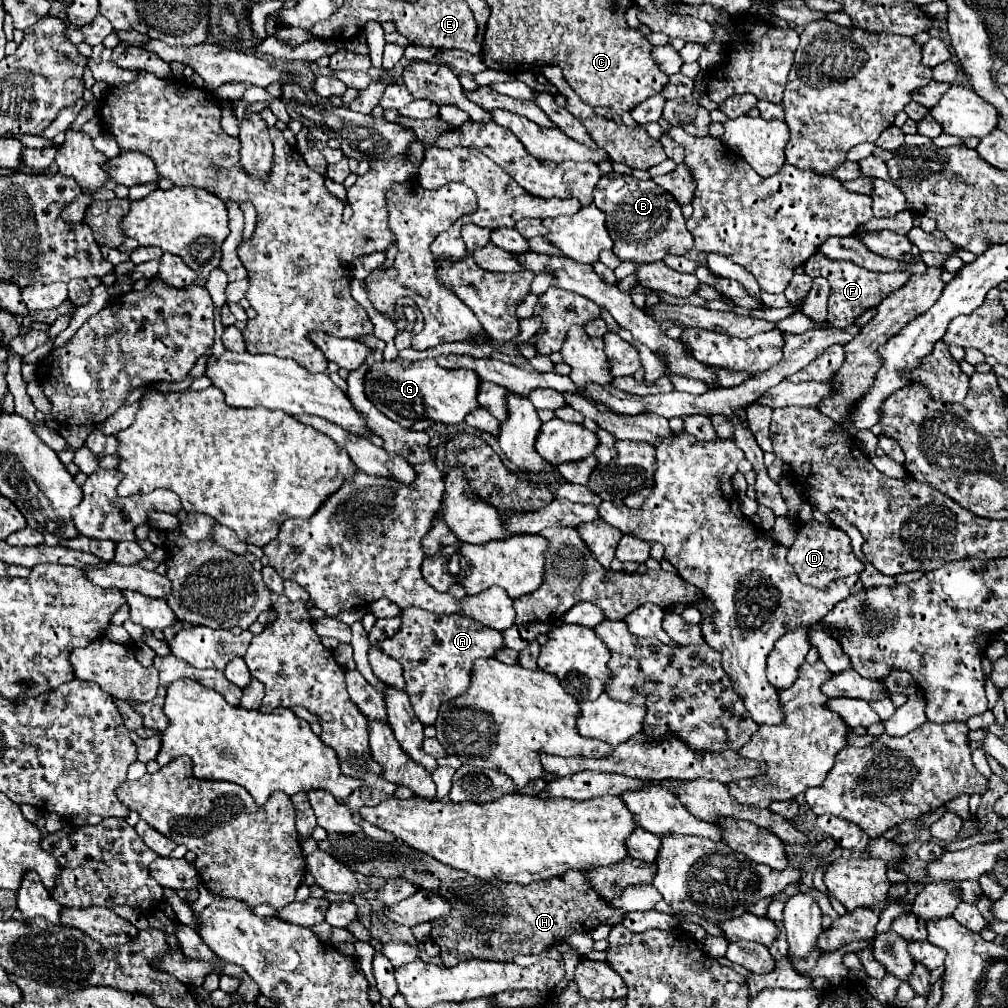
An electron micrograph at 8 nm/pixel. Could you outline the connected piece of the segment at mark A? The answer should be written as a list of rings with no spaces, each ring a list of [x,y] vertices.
[[[408,606],[402,610],[400,618],[400,630],[392,638],[380,640],[378,646],[384,650],[384,654],[402,664],[406,694],[414,714],[424,726],[432,726],[442,702],[458,698],[470,688],[474,662],[478,658],[494,658],[496,652],[504,648],[504,638],[502,632],[490,630],[472,618],[462,618],[462,614],[434,614]]]

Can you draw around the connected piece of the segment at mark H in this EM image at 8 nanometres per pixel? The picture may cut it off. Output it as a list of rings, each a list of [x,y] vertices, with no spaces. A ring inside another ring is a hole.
[[[364,832],[360,836],[328,834],[322,842],[318,842],[318,848],[348,866],[352,872],[360,872],[364,876],[376,874],[382,878],[408,878],[416,886],[438,892],[450,900],[454,904],[454,912],[432,922],[432,940],[440,946],[440,958],[446,968],[470,958],[510,962],[518,954],[540,954],[566,940],[568,934],[590,932],[600,924],[616,926],[626,916],[624,910],[616,910],[602,900],[596,890],[590,888],[586,876],[578,874],[578,870],[570,870],[564,876],[550,878],[546,882],[510,886],[510,882],[502,880],[470,878],[470,874],[454,870],[452,866],[446,866],[402,842],[382,844],[368,838]]]

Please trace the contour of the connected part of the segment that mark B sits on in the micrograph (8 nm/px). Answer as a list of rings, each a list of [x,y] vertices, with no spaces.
[[[616,172],[604,174],[594,188],[594,204],[606,212],[606,228],[614,240],[612,252],[620,260],[636,264],[658,262],[666,254],[684,256],[694,246],[678,202],[652,180],[638,180]]]

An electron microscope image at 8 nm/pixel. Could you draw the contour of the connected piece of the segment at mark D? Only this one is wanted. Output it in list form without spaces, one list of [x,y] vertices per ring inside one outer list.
[[[812,522],[810,526],[800,526],[798,528],[798,536],[794,546],[788,550],[788,564],[794,568],[794,572],[798,574],[800,582],[814,586],[818,590],[826,590],[826,586],[836,580],[836,578],[844,578],[852,574],[860,574],[864,566],[856,560],[852,546],[850,546],[850,538],[846,532],[836,530],[832,526],[824,526],[818,522]]]

